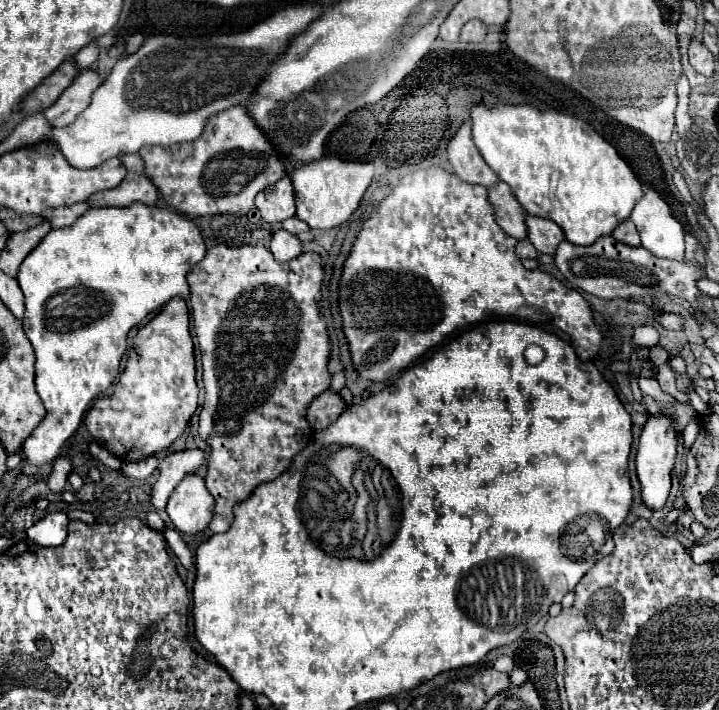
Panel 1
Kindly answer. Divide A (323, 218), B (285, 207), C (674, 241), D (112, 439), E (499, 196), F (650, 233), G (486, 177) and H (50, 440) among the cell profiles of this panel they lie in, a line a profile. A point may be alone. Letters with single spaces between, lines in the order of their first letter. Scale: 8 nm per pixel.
A
B
C F
D
E
G
H

